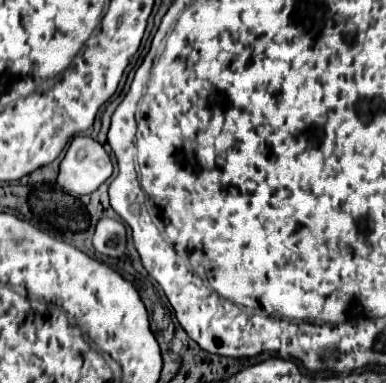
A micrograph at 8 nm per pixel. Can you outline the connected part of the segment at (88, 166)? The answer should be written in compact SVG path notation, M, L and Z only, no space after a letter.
M75 136L59 166L59 186L69 194L95 192L113 172L109 154L89 136Z

